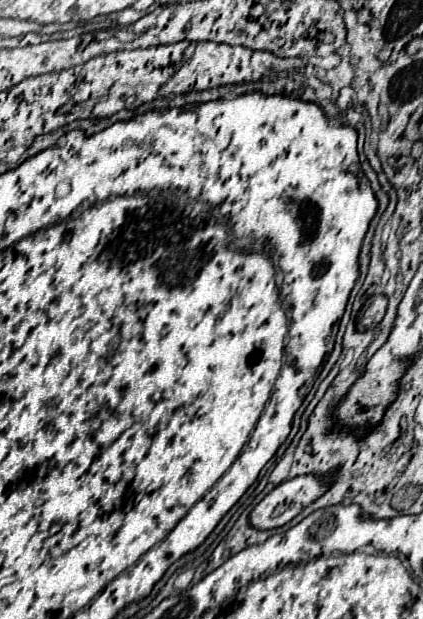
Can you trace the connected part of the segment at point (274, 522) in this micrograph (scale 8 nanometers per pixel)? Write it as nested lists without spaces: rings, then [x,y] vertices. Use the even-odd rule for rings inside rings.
[[[297,476],[285,480],[255,506],[249,522],[257,530],[281,528],[313,504],[321,492],[325,492],[325,480],[317,480],[317,476]]]

